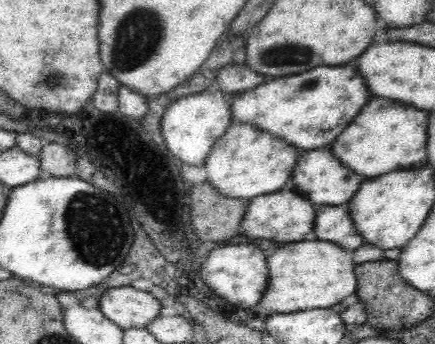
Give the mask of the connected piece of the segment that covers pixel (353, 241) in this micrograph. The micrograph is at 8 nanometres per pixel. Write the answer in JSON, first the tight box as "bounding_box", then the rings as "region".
{"bounding_box":[313,204,364,253],"region":[[[345,204],[339,207],[317,207],[313,233],[317,240],[335,243],[351,253],[364,245],[363,236],[355,231]]]}

